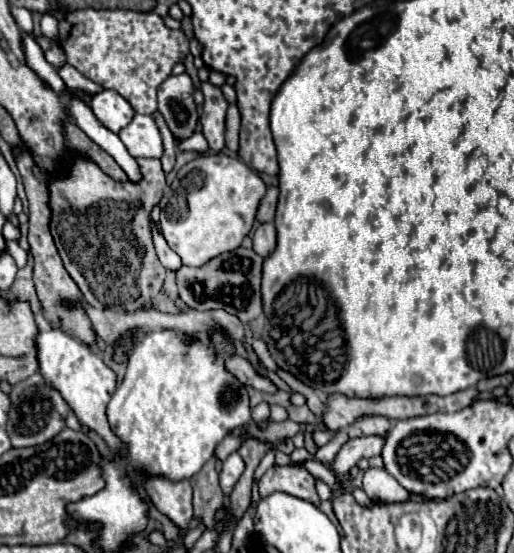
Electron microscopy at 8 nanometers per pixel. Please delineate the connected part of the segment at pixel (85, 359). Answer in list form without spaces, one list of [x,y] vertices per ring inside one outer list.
[[[42,330],[36,340],[38,346],[38,362],[40,362],[40,372],[50,382],[54,388],[60,390],[62,398],[70,404],[82,426],[94,430],[98,436],[104,438],[104,442],[114,450],[114,454],[124,452],[124,442],[112,432],[108,418],[106,418],[106,406],[116,390],[116,374],[110,366],[102,362],[100,356],[96,356],[86,344],[78,342],[76,338],[68,336],[62,330]]]

